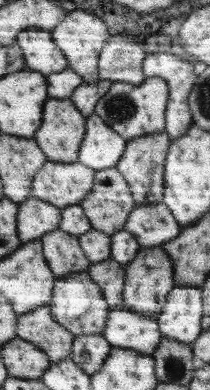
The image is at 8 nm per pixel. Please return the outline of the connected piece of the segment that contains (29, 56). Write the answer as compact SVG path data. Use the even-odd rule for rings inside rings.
M29 28L18 36L16 42L26 59L26 69L49 77L50 74L63 72L63 69L69 67L66 55L58 48L50 31Z

